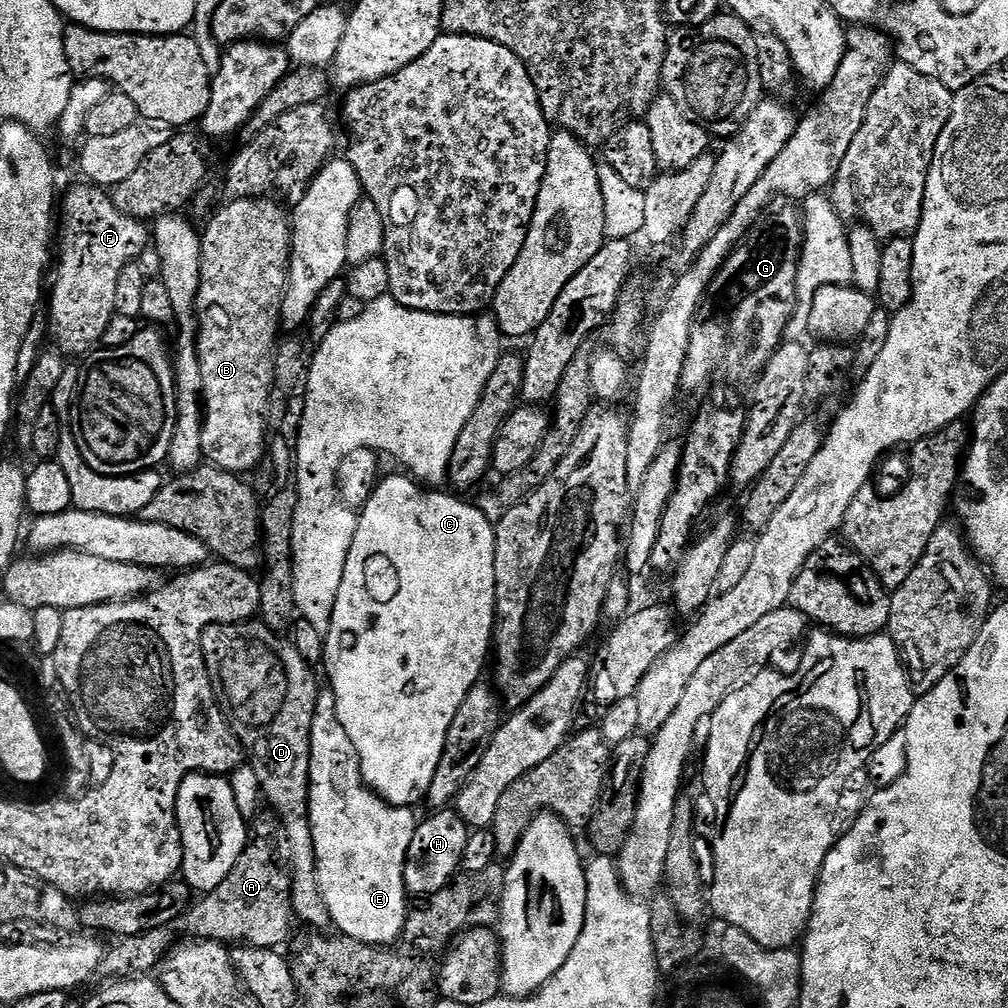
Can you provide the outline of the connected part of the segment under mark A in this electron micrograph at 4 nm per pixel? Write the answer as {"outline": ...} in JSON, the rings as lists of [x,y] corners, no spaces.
{"outline":[[[249,839],[222,886],[201,895],[178,924],[184,927],[185,937],[215,940],[225,946],[279,949],[286,943],[294,925],[292,878],[278,863],[273,841]]]}

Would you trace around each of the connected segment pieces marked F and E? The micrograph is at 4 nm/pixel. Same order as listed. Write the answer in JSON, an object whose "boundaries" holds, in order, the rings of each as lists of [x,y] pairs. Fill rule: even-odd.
{"boundaries":[[[[91,182],[79,183],[65,196],[63,193],[58,208],[60,265],[56,268],[52,297],[46,300],[47,335],[65,354],[88,354],[100,344],[110,318],[116,315],[114,289],[118,286],[118,274],[122,274],[127,264],[139,261],[144,247],[150,244],[150,228],[145,221],[122,214],[103,187]]],[[[324,690],[317,695],[316,713],[312,723],[312,733],[310,734],[310,774],[308,775],[308,825],[314,838],[314,854],[316,855],[316,873],[318,874],[318,890],[328,907],[328,913],[335,925],[343,935],[351,940],[357,940],[363,944],[374,944],[377,946],[391,946],[400,938],[400,931],[404,928],[404,923],[410,911],[410,900],[404,890],[404,863],[406,854],[410,850],[410,842],[414,838],[414,830],[418,823],[418,816],[415,816],[412,808],[395,808],[392,804],[387,804],[382,797],[376,795],[371,788],[365,784],[360,773],[360,756],[354,750],[350,738],[342,730],[342,726],[336,717],[336,700],[332,697],[331,691]]]]}

